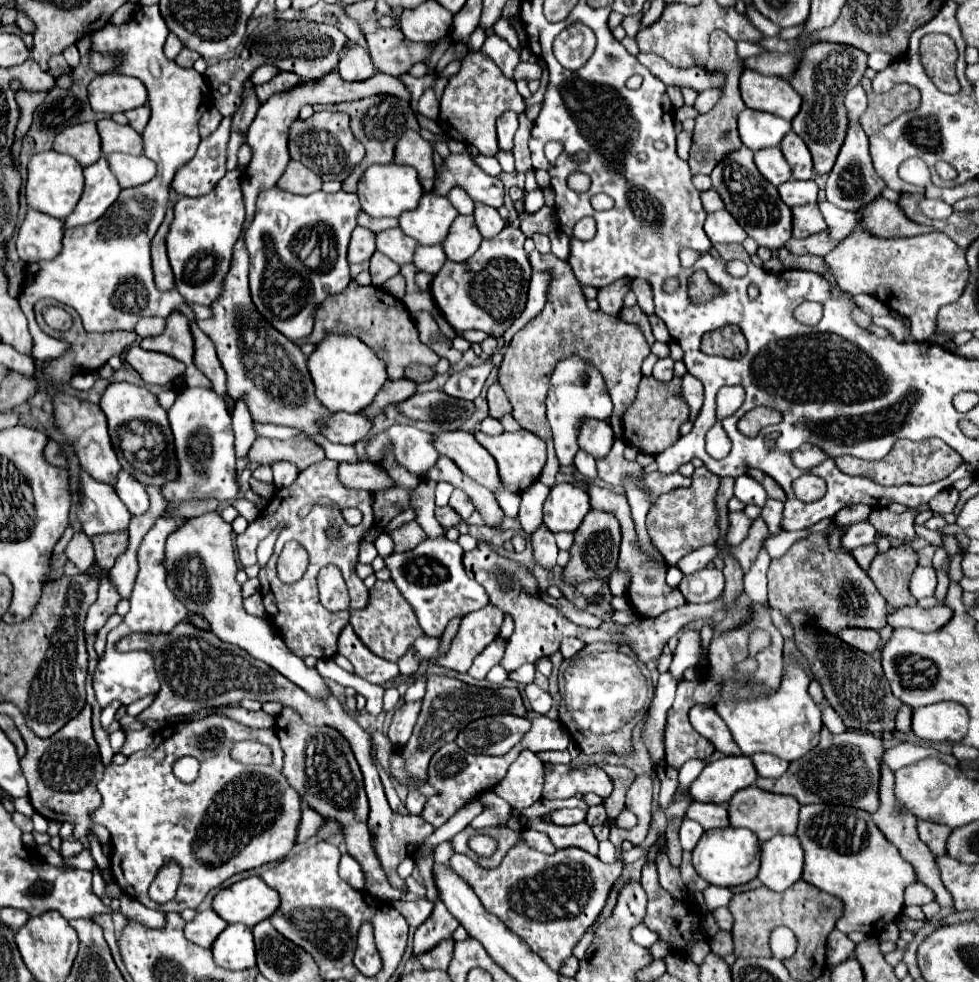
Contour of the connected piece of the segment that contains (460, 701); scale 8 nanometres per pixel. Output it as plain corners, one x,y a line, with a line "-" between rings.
429,675
427,681
427,693
423,697
423,707
419,713
419,719
413,727
413,735
407,741
407,751
415,755
415,763
411,763
411,771
415,771
415,779
425,779
427,775
427,765
433,753
447,741
455,741
457,733
469,725
475,719
487,717
487,715
527,715
527,707
523,705
523,699
519,695
519,689
481,689
467,685
459,679
445,677
445,675

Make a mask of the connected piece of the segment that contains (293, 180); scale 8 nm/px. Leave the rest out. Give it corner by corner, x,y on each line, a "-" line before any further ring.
291,161
277,185
289,193
309,195
321,189
321,179
315,173
311,173
311,169
307,169
303,163

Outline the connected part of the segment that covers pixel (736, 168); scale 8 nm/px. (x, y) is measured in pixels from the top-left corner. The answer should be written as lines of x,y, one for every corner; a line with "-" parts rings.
747,147
727,155
727,159
723,159
723,163
719,163
719,167
715,167
715,171
711,173
711,181
713,181
713,189
721,195
727,211
745,229
745,233
757,241
757,245
775,251
781,249
791,239
791,231
793,231
791,207
787,207
781,201
777,187
771,185
757,171
753,163
753,153
747,151

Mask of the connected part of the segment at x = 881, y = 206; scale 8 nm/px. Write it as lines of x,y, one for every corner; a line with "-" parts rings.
883,197
875,199
871,207
865,207
861,215
863,215
863,227
879,237
913,237
933,231
933,227
911,221
901,211
901,207
897,207
897,203
891,203

